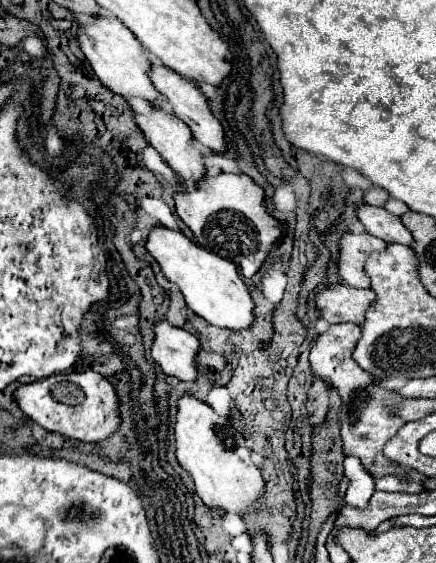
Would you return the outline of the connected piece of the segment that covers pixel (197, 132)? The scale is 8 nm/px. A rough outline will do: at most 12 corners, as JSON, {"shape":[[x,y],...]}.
{"shape":[[152,62],[168,112],[208,150],[226,148],[222,124],[194,82]]}

